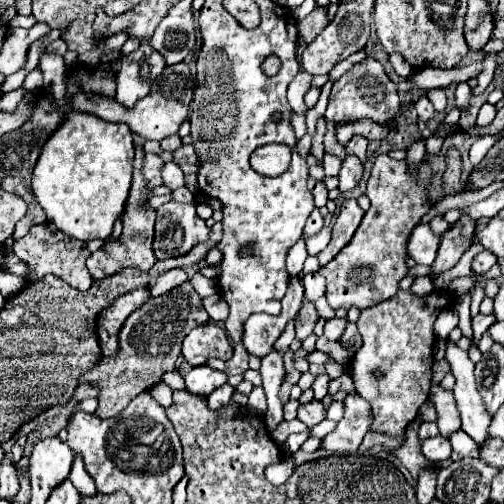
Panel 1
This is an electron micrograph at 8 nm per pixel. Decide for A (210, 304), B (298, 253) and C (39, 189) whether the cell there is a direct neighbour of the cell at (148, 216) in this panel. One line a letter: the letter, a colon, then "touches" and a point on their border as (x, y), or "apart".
A: apart
B: apart
C: touches (131, 180)

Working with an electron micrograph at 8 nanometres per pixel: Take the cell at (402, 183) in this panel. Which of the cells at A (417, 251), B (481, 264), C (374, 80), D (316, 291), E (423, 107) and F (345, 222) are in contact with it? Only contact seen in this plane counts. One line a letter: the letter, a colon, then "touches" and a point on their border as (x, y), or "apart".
A: touches (409, 238)
B: apart
C: apart
D: touches (325, 281)
E: apart
F: touches (347, 244)

